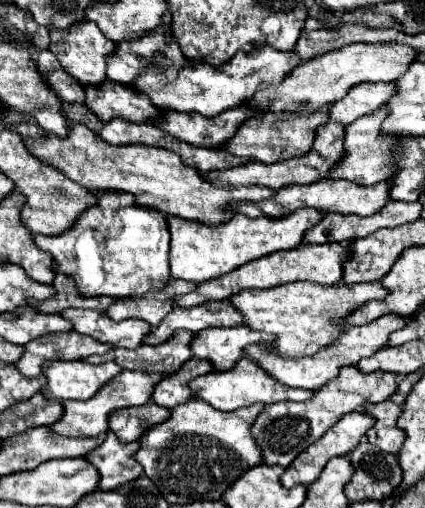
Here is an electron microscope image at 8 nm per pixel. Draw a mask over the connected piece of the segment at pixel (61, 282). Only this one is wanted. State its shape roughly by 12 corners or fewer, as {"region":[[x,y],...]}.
{"region":[[57,273],[57,295],[35,303],[41,313],[59,313],[69,307],[107,311],[109,297],[85,297],[71,277]]}

